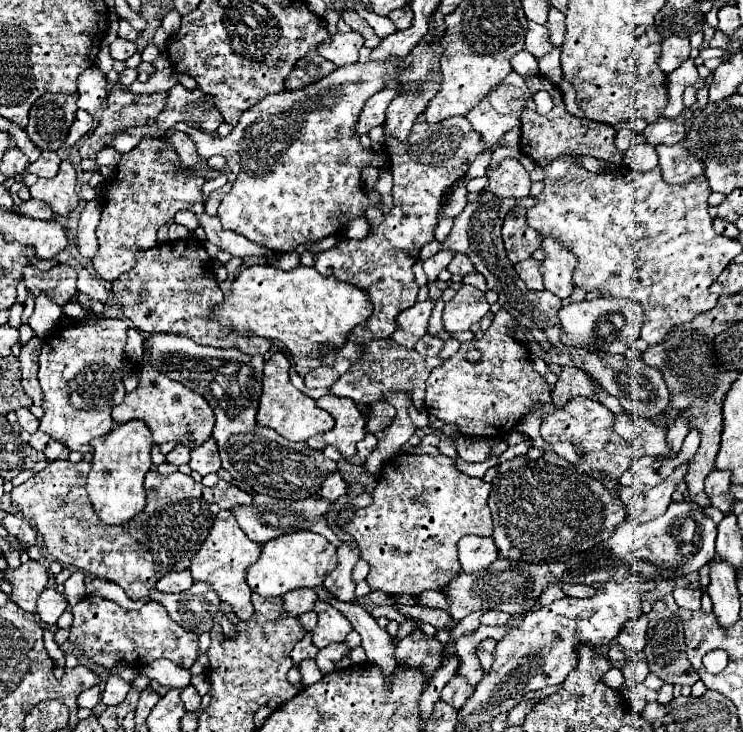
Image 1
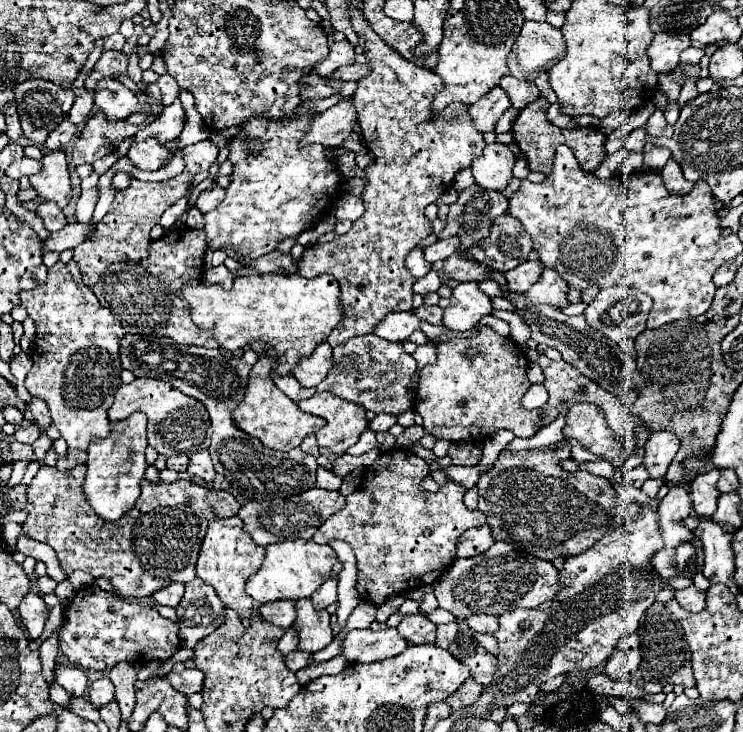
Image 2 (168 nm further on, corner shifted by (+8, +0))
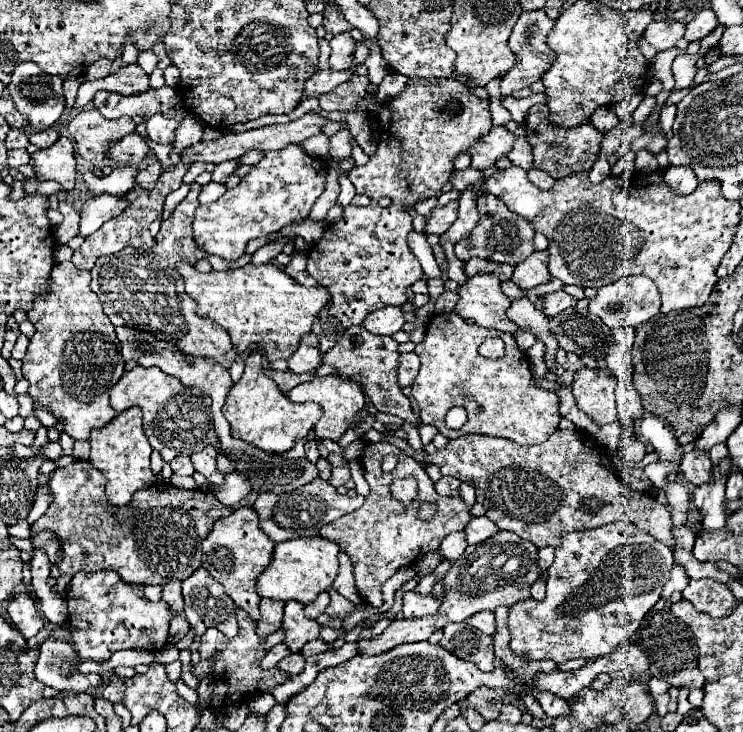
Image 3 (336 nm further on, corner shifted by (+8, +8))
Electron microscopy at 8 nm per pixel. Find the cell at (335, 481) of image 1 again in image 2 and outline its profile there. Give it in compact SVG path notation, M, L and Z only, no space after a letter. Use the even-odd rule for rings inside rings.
M325 467L317 469L317 485L319 487L323 487L323 489L339 489L341 483L343 483L343 479L339 475L331 473L329 469L325 469Z

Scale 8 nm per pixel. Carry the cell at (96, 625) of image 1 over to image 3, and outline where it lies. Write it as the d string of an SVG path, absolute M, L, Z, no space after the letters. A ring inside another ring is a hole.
M115 571L75 573L67 589L71 643L83 659L107 661L121 649L161 651L167 645L169 623L173 613L163 601L149 601L143 595L143 585L125 583Z

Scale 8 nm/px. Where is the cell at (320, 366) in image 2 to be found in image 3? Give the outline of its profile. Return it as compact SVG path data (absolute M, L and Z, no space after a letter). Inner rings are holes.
M309 333L301 339L299 349L287 359L287 365L293 373L309 373L319 365L319 361L321 361L319 341L315 339L313 333Z

